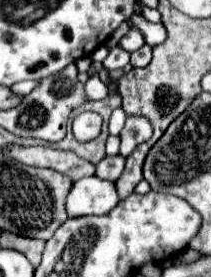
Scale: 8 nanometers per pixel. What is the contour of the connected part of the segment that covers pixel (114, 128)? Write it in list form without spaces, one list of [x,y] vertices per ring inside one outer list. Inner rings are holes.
[[[121,107],[113,111],[111,121],[109,121],[109,133],[111,133],[111,135],[119,135],[119,133],[121,133],[123,123],[125,123],[125,117],[127,117],[127,115],[123,113],[123,109],[121,109]]]

